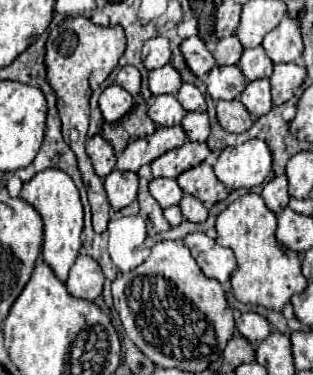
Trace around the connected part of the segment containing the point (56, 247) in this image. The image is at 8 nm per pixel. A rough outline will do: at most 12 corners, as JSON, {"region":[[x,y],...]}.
{"region":[[46,168],[20,198],[44,220],[44,262],[66,282],[84,208],[66,172]]}

